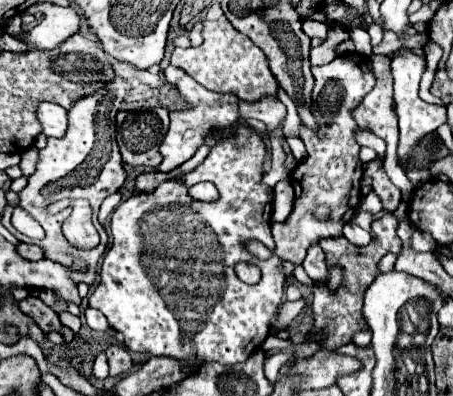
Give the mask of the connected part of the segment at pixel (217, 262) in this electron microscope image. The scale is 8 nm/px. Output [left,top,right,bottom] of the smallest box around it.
[89,126,285,376]

